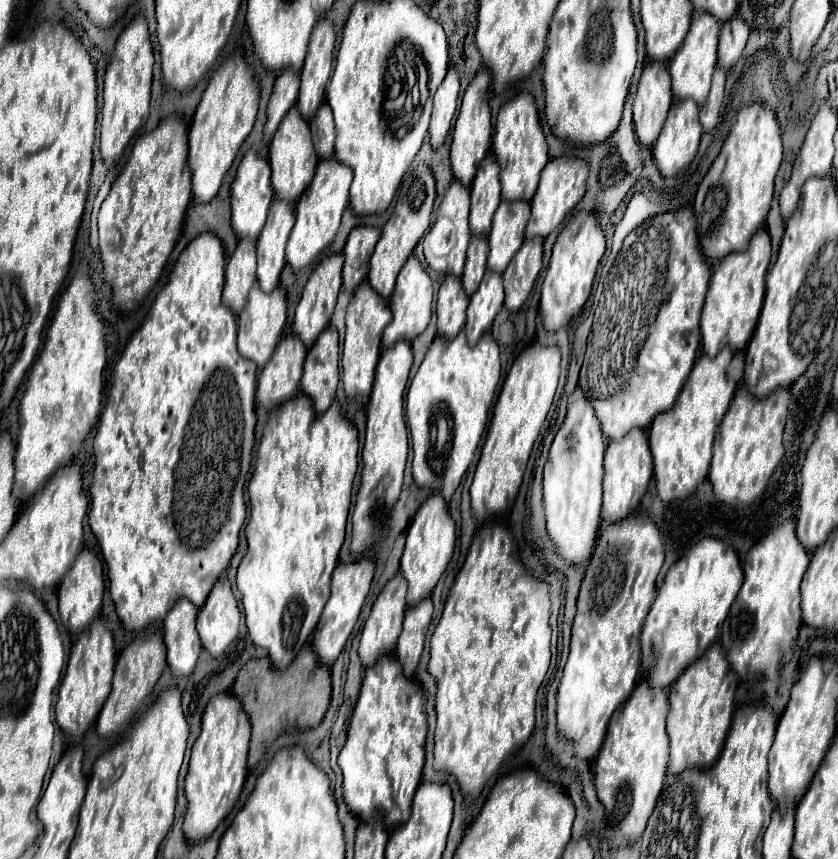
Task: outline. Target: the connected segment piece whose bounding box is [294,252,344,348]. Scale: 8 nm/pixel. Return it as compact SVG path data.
M336 252L332 258L324 258L310 274L302 298L296 306L296 316L294 316L294 334L310 348L312 342L318 338L320 330L324 330L324 326L330 324L330 316L334 312L336 306L336 296L338 290L342 286L342 264L344 264L344 254Z

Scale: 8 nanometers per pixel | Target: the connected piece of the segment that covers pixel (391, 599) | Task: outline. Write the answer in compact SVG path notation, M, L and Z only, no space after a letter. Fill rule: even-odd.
M398 572L392 580L388 580L388 584L378 594L378 598L372 606L372 612L370 612L366 624L364 624L362 638L360 638L360 648L358 648L358 654L360 654L360 660L362 660L364 668L372 666L378 660L378 656L388 654L396 648L396 640L400 636L402 620L404 620L404 612L406 612L406 600L404 598L406 598L406 578L402 576L402 572Z

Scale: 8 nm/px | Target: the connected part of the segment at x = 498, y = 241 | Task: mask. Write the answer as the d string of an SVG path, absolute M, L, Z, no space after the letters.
M502 200L494 220L492 230L488 234L488 268L496 272L504 272L504 266L512 260L512 254L522 246L524 242L524 228L530 220L530 204L526 200L514 200L506 202Z

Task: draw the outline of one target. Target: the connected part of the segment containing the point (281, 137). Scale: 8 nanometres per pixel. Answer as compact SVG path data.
M292 106L292 110L288 110L288 114L284 116L284 120L278 126L278 130L270 142L268 162L272 168L272 188L274 188L276 196L296 202L296 198L300 198L300 194L306 190L308 182L312 180L316 162L318 162L318 156L314 152L314 144L310 138L308 122L298 114L296 106Z

